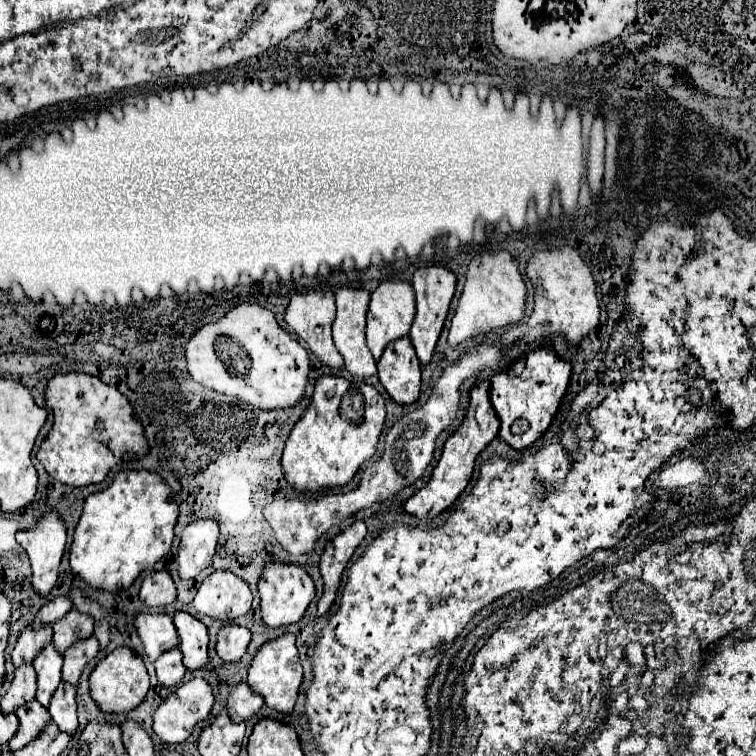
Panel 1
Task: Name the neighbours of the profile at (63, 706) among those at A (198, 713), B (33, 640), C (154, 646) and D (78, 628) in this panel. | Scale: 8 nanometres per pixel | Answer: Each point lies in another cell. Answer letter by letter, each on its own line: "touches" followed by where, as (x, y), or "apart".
A: apart
B: apart
C: apart
D: apart

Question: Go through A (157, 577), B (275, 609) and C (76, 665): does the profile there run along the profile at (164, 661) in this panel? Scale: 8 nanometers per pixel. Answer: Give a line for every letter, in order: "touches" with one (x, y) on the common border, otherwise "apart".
A: apart
B: apart
C: apart

